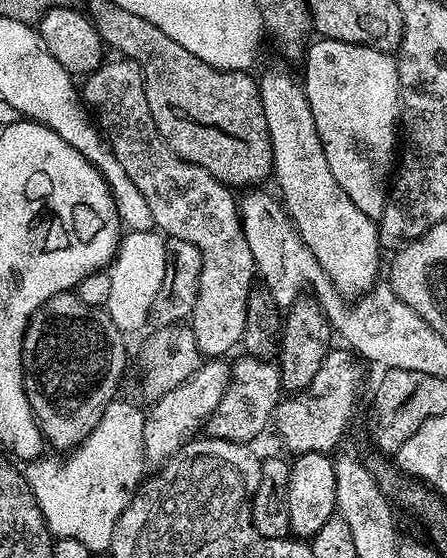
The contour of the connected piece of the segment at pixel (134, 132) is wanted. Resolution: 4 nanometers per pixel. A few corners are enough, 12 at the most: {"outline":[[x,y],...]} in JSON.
{"outline":[[114,57],[80,98],[163,236],[196,245],[189,322],[206,357],[241,344],[256,283],[239,200],[176,161],[142,70]]}

